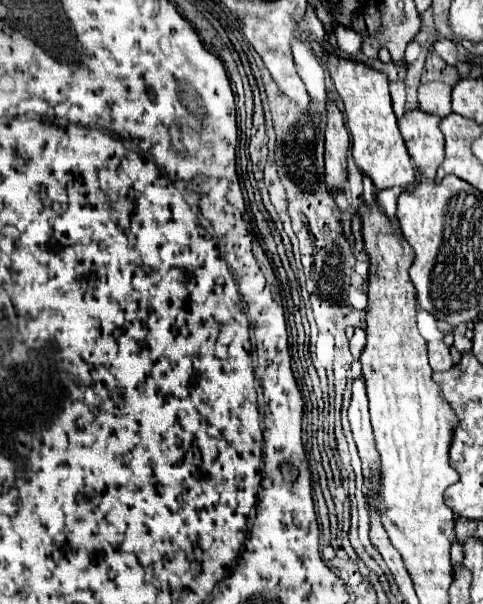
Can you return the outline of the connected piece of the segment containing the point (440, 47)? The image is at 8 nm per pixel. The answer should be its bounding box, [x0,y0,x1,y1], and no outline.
[433,39,458,66]

